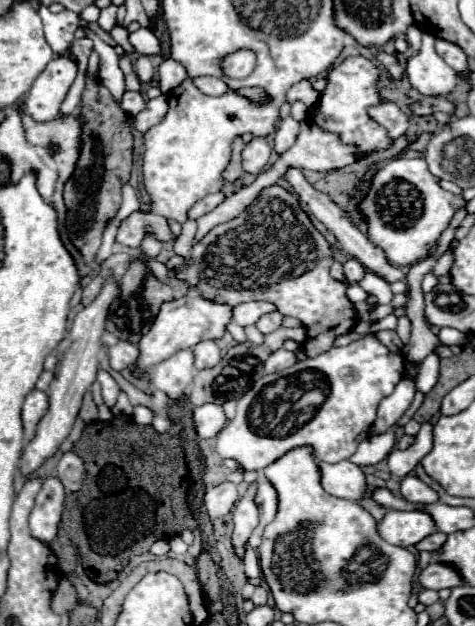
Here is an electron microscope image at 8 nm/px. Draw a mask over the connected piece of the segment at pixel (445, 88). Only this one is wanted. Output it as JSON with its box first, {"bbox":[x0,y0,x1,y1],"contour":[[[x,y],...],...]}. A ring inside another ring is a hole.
{"bbox":[406,33,458,97],"contour":[[[422,33],[422,49],[406,63],[406,77],[412,87],[428,97],[446,97],[458,83],[456,71],[436,53],[436,37]]]}

